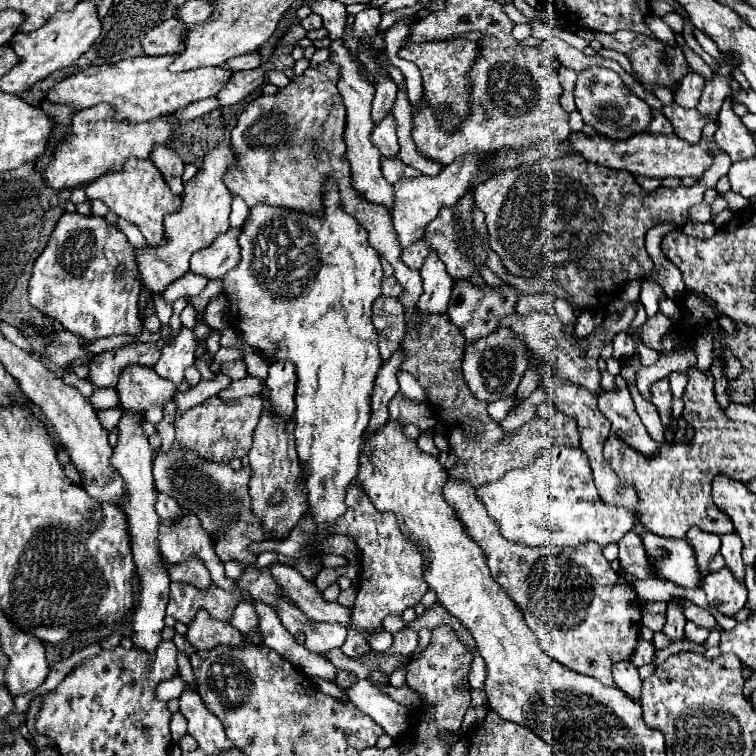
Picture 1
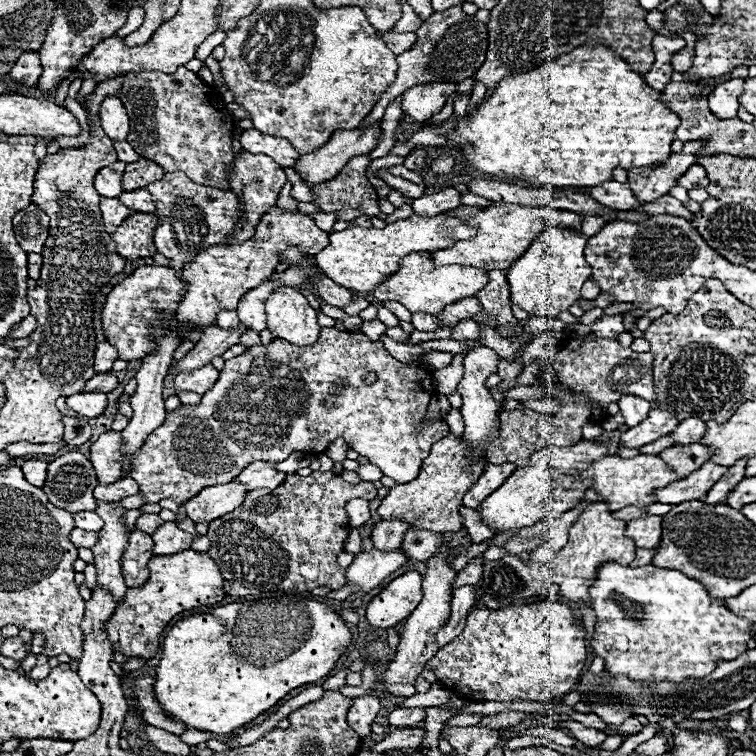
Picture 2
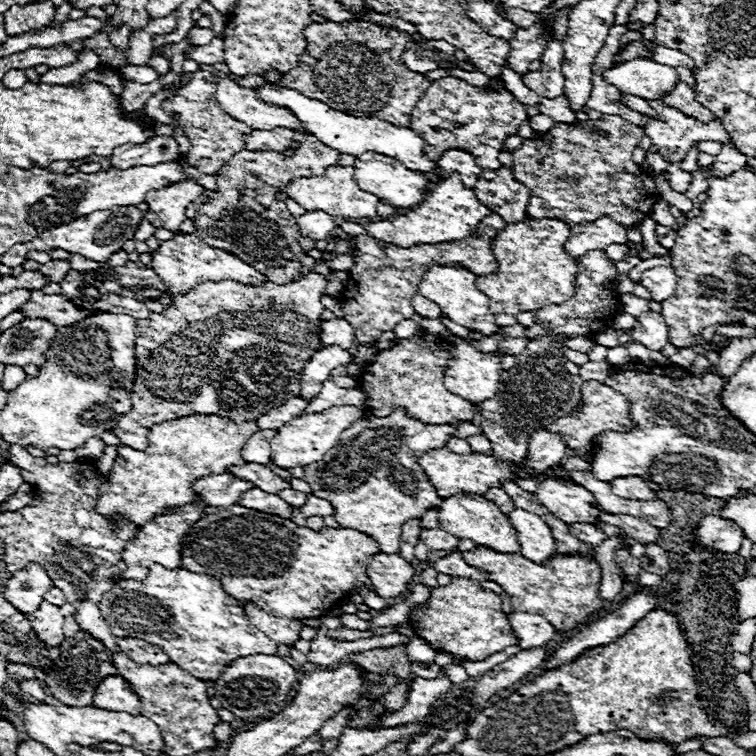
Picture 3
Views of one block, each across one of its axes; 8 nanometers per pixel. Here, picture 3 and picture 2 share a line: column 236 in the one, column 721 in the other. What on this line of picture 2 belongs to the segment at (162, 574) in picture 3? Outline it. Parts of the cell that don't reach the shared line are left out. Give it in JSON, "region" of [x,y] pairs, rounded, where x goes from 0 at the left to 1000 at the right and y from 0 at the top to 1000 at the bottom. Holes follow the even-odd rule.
{"region":[[[799,743],[788,754],[780,775],[780,799],[788,807],[788,836],[780,849],[786,865],[802,873],[807,892],[828,892],[844,902],[902,902],[907,897],[929,897],[944,886],[947,873],[968,873],[989,860],[987,849],[997,844],[992,823],[960,807],[958,794],[939,794],[934,778],[897,754],[868,751],[862,746],[833,751],[817,743]]]}

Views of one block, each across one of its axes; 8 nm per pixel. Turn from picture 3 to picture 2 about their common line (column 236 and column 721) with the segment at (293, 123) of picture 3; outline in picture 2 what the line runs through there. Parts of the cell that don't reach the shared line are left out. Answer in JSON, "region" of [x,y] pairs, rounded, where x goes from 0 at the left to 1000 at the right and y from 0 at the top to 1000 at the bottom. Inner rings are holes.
{"region":[[[981,103],[966,106],[966,108],[955,108],[944,116],[944,122],[937,127],[937,138],[939,146],[947,156],[952,159],[963,159],[963,156],[974,156],[976,153],[976,124],[981,124]]]}

